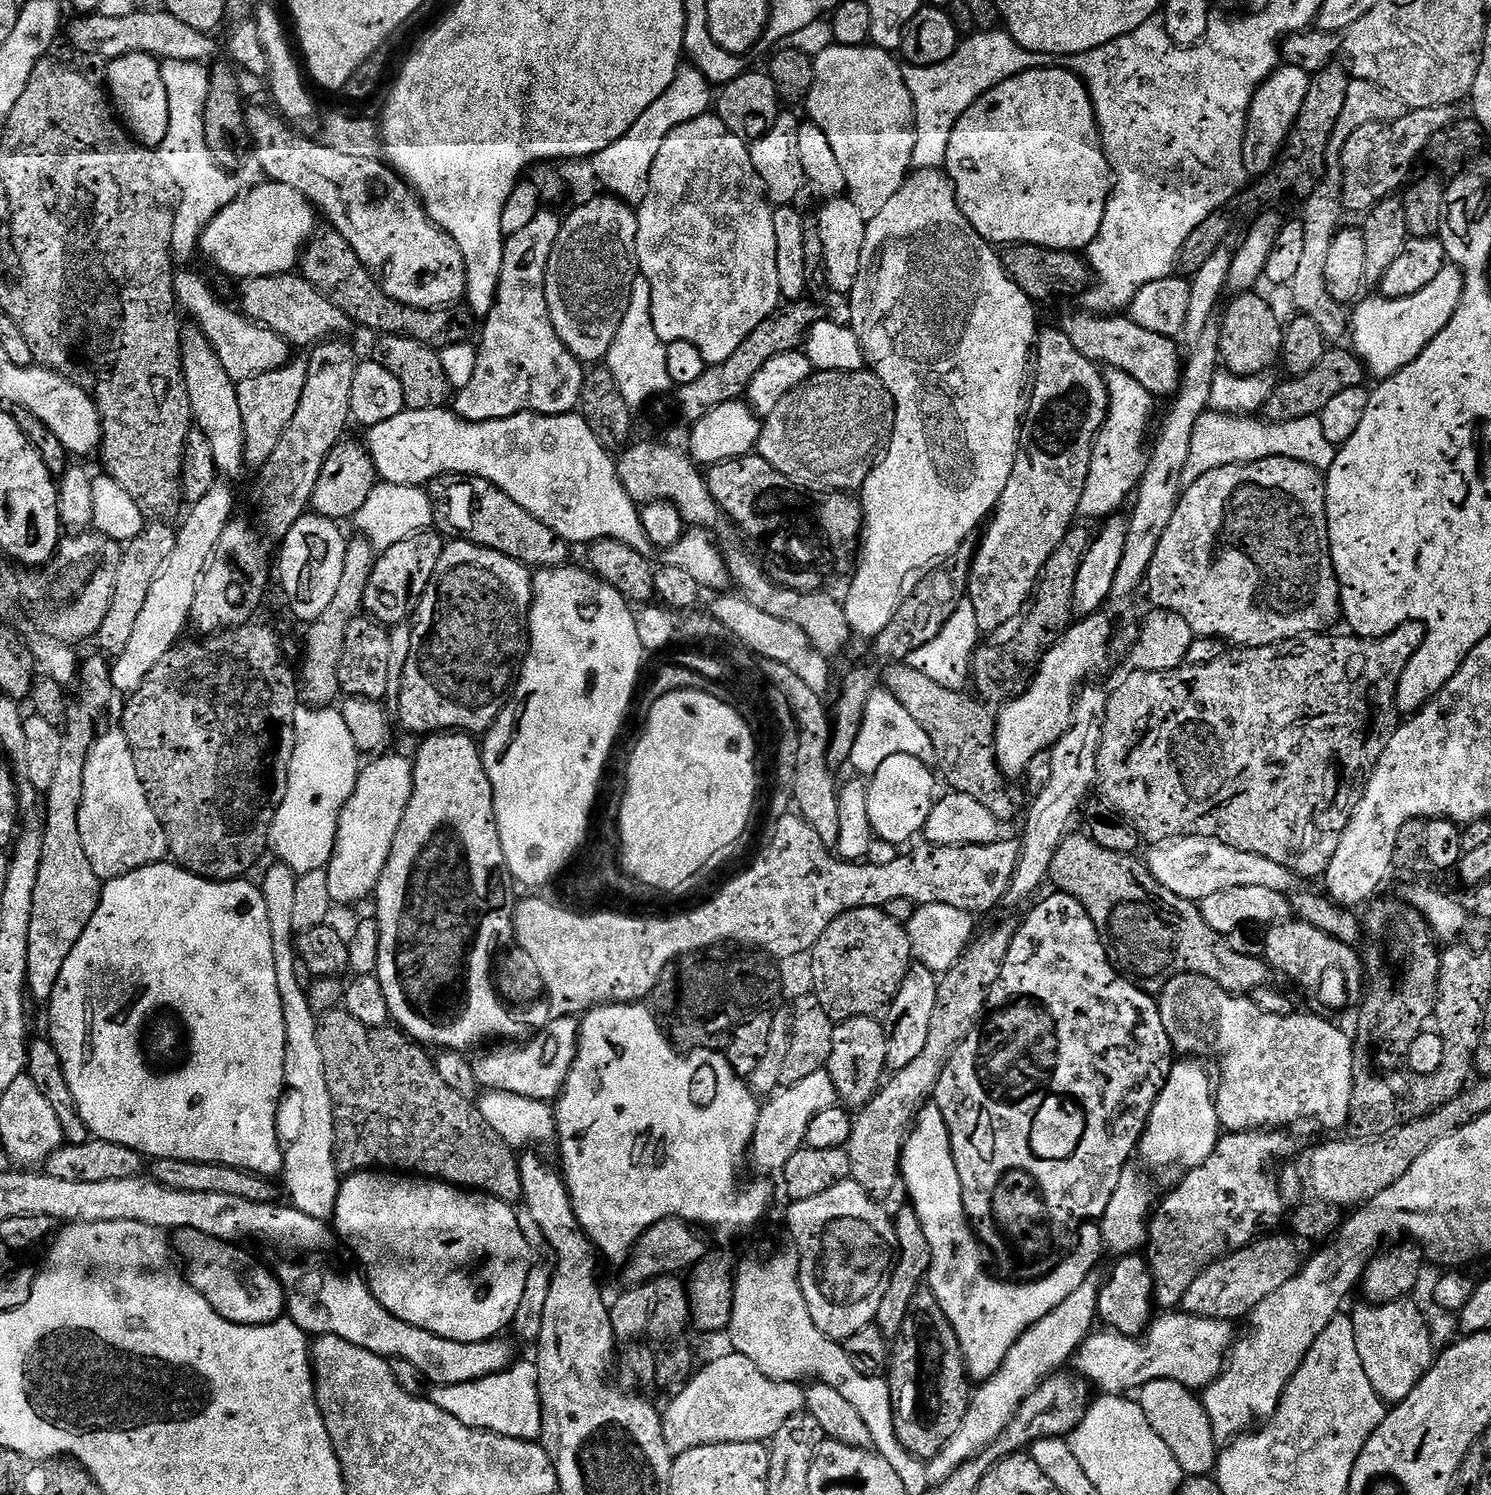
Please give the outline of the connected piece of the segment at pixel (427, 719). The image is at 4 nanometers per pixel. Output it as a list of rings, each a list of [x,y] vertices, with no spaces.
[[[457,539],[445,543],[434,578],[430,586],[426,586],[426,594],[422,594],[410,624],[413,642],[398,705],[400,724],[406,731],[419,734],[487,733],[500,711],[508,705],[518,679],[518,669],[528,654],[532,577],[533,573],[523,564],[492,549]]]

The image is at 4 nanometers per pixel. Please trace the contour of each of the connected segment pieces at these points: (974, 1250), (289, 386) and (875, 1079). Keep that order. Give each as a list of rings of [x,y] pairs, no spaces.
[[[928,1102],[917,1112],[915,1121],[908,1133],[908,1140],[904,1143],[904,1152],[900,1155],[900,1175],[903,1187],[908,1187],[911,1207],[915,1208],[918,1218],[922,1222],[922,1230],[926,1230],[926,1242],[930,1242],[932,1251],[932,1268],[927,1274],[927,1287],[938,1298],[950,1326],[954,1326],[954,1334],[960,1343],[964,1355],[964,1365],[968,1368],[968,1375],[973,1381],[988,1380],[1002,1366],[1006,1354],[1018,1342],[1018,1338],[1027,1328],[1034,1326],[1050,1310],[1062,1306],[1086,1278],[1097,1271],[1096,1263],[1100,1255],[1105,1255],[1104,1239],[1100,1233],[1099,1223],[1089,1222],[1079,1229],[1080,1241],[1072,1253],[1065,1255],[1054,1271],[1039,1280],[1015,1282],[1007,1284],[1004,1280],[995,1280],[988,1273],[984,1265],[985,1249],[982,1247],[964,1209],[962,1198],[962,1182],[958,1178],[958,1166],[954,1166],[954,1154],[950,1134],[946,1126],[946,1118],[942,1118],[942,1110],[935,1102]]]
[[[292,358],[278,370],[270,370],[266,374],[258,374],[237,383],[238,407],[242,409],[242,426],[246,430],[244,462],[249,469],[263,468],[270,454],[274,454],[286,426],[290,426],[290,418],[294,418],[294,410],[298,410],[298,402],[302,402],[307,373],[307,359]]]
[[[859,1016],[841,1020],[836,1024],[834,1046],[830,1050],[826,1070],[830,1074],[841,1105],[852,1110],[859,1110],[865,1104],[869,1104],[881,1087],[885,1079],[884,1072],[886,1073],[888,1068],[884,1030],[885,1025],[874,1016]]]

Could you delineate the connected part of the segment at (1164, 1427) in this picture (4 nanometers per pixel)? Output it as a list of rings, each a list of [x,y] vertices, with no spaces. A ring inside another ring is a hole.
[[[1155,1380],[1141,1386],[1138,1390],[1138,1401],[1146,1414],[1147,1421],[1150,1422],[1150,1426],[1154,1428],[1158,1437],[1166,1442],[1171,1453],[1174,1454],[1174,1458],[1178,1460],[1178,1465],[1185,1477],[1208,1476],[1215,1469],[1218,1459],[1218,1444],[1212,1438],[1212,1423],[1204,1409],[1204,1401],[1193,1389],[1182,1386],[1182,1382]]]

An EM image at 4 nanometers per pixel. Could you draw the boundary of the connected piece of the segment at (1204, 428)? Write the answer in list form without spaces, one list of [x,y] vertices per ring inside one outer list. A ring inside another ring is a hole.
[[[1227,370],[1217,372],[1214,380],[1214,387],[1211,391],[1210,406],[1214,410],[1209,410],[1200,416],[1195,424],[1194,436],[1191,439],[1190,456],[1183,470],[1184,487],[1192,485],[1202,478],[1202,475],[1210,473],[1212,470],[1220,469],[1222,466],[1249,464],[1254,461],[1261,461],[1268,457],[1290,457],[1295,461],[1305,462],[1306,465],[1314,466],[1316,469],[1327,472],[1333,465],[1337,449],[1332,443],[1328,442],[1322,429],[1321,420],[1317,416],[1307,416],[1306,418],[1292,419],[1290,422],[1278,423],[1276,421],[1266,421],[1262,418],[1250,418],[1248,416],[1234,416],[1232,414],[1256,413],[1263,407],[1269,398],[1274,387],[1274,380],[1271,375],[1263,376],[1240,376],[1234,375]]]

